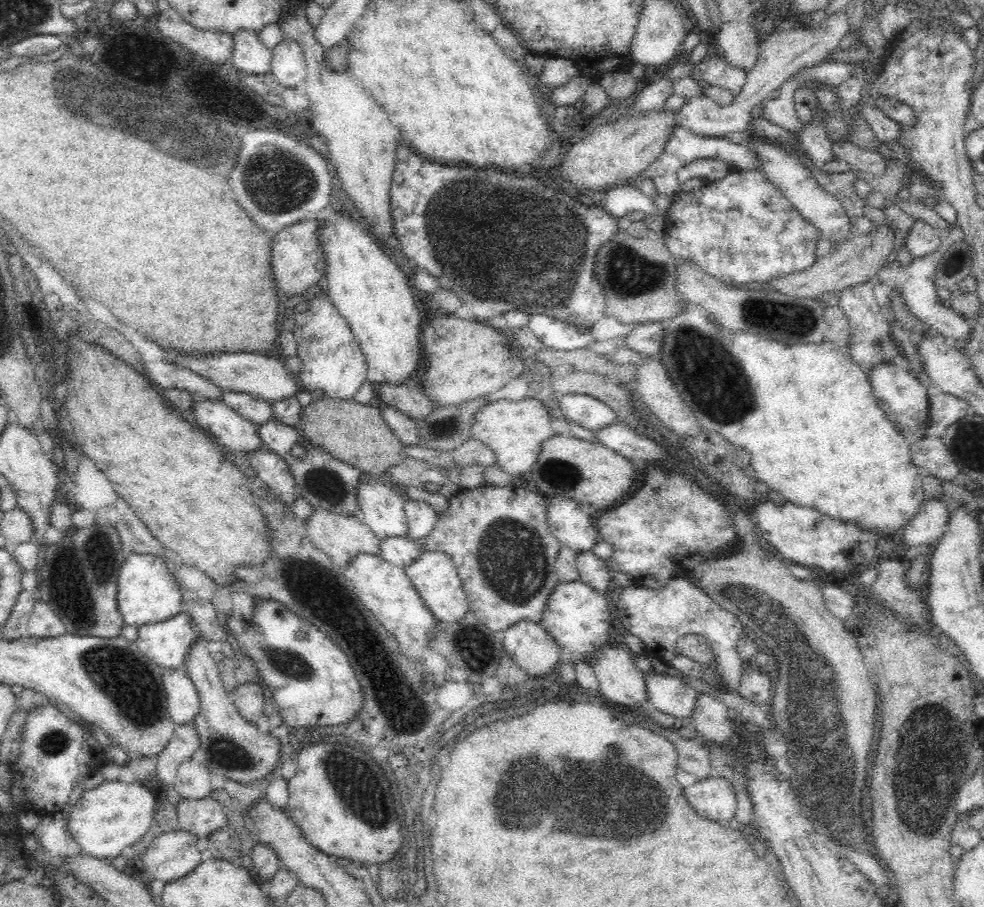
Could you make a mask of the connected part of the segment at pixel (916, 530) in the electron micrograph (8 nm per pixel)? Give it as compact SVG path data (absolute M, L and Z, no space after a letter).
M932 499L923 503L916 513L903 527L902 543L906 549L933 544L946 533L946 524L950 518L951 507L940 499Z

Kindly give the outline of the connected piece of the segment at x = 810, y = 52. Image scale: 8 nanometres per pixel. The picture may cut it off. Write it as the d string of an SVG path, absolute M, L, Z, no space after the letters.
M846 10L838 11L820 24L814 26L799 26L777 30L772 36L766 35L766 40L759 44L760 56L756 65L747 73L746 82L732 104L722 106L710 97L704 95L688 98L676 114L677 124L681 124L694 134L702 136L727 137L731 132L746 133L751 131L752 117L750 111L754 106L770 98L772 92L780 88L790 77L801 69L823 63L837 48L844 36L850 30L849 16Z

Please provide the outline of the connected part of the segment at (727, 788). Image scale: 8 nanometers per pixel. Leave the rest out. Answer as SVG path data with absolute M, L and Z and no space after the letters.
M722 776L698 781L683 791L700 816L725 825L735 818L736 793L731 782Z

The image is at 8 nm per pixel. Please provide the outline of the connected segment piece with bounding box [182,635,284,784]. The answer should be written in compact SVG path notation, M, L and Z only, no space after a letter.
M202 635L194 638L182 665L196 687L200 701L200 710L192 722L198 733L200 746L191 758L204 764L211 772L222 774L236 782L250 784L274 769L274 764L278 762L278 756L284 748L276 736L258 731L254 723L249 723L241 716L234 706L231 694L222 683L218 663L212 659L213 655L208 651L207 643L208 640Z

